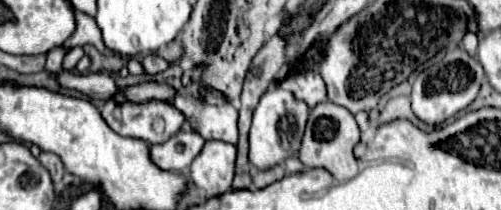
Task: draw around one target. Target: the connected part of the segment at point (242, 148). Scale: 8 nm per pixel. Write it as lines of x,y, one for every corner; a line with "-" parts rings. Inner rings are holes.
277,33
269,39
267,45
263,45
259,49
259,53
255,55
249,71
247,71
247,77
245,77
245,85
243,85
243,95
241,95
241,109
239,109
239,143
237,143
237,167
235,167
235,181
233,181
233,189
235,187
253,187
253,181
251,181
251,175
249,175
249,127
251,127
251,115
261,99
261,95
271,87
271,83
277,81
277,75
279,71
285,67
287,59
285,59
285,39

